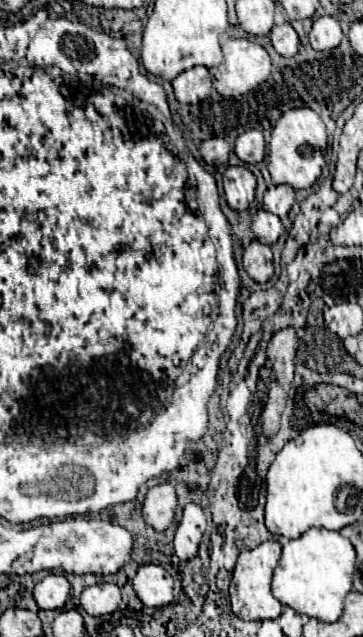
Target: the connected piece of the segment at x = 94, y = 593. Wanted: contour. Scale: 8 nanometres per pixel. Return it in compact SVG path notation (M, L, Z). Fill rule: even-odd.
M97 583L97 585L85 587L81 593L81 605L93 617L113 613L119 601L121 601L121 595L115 583Z

